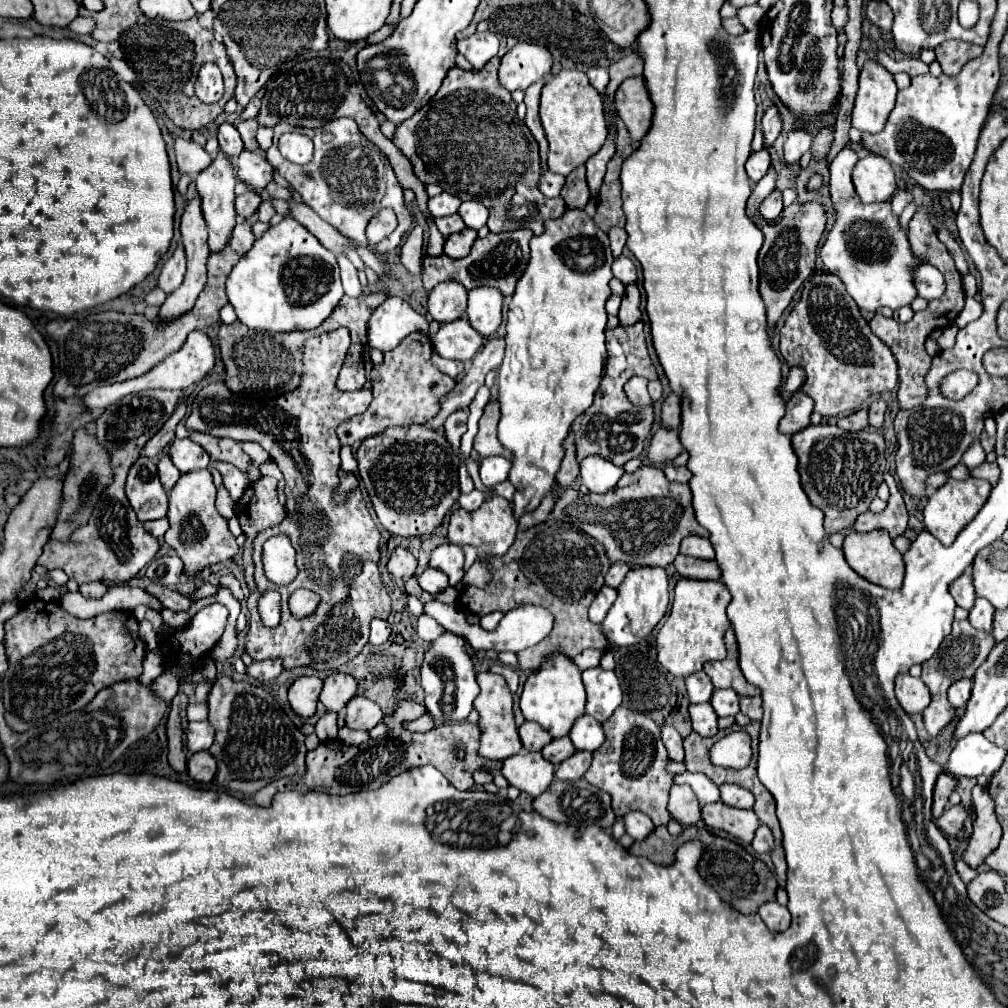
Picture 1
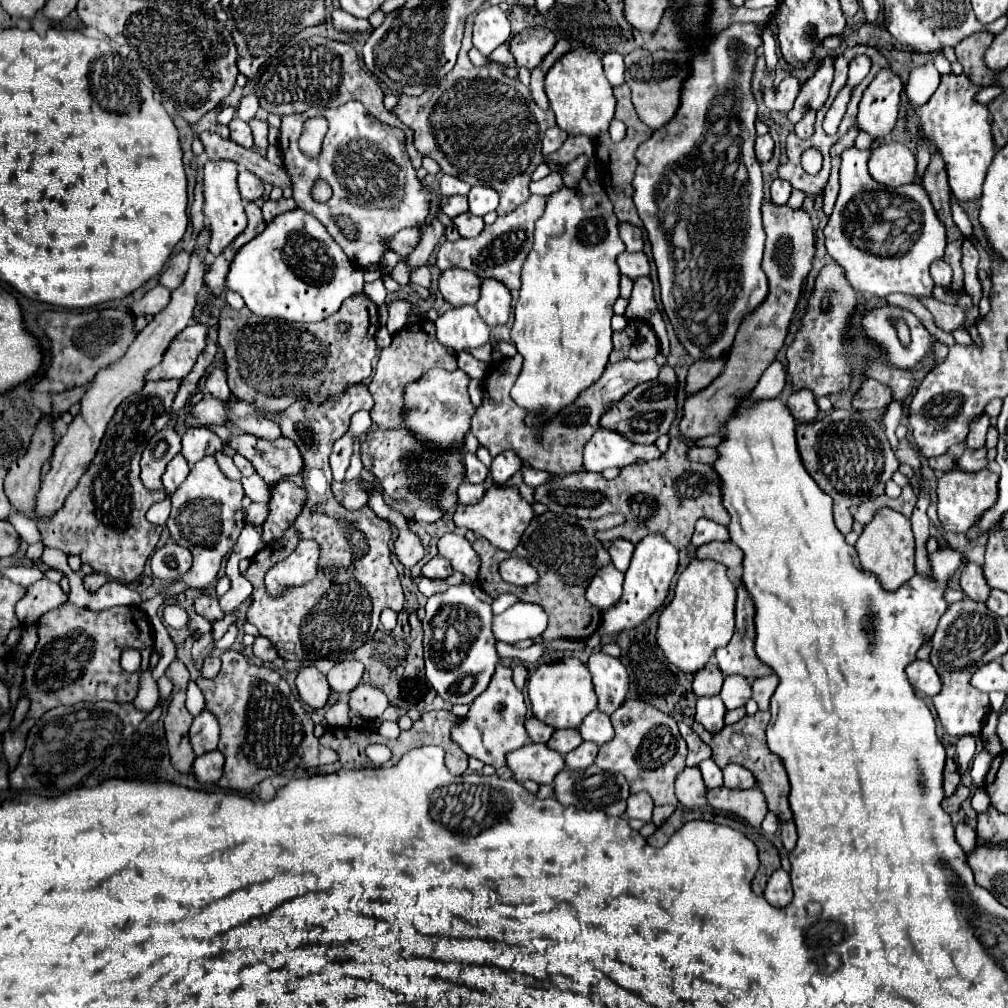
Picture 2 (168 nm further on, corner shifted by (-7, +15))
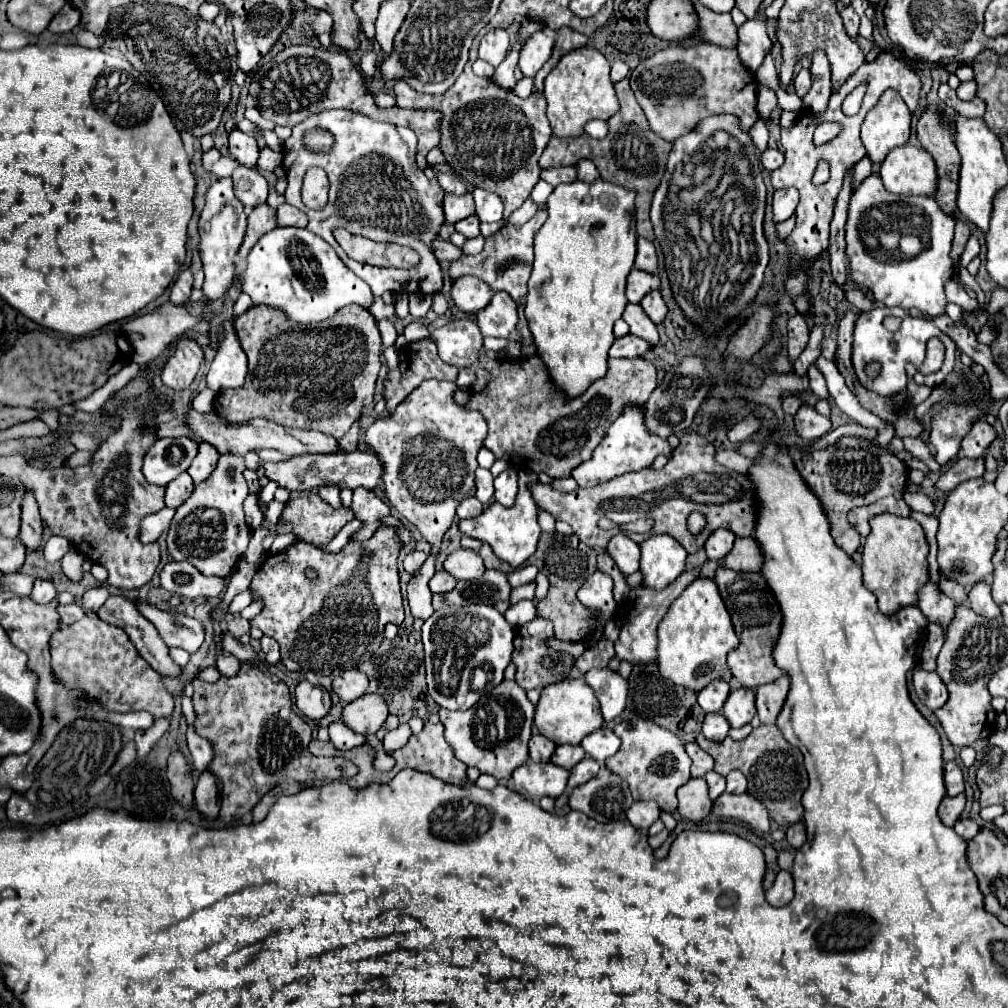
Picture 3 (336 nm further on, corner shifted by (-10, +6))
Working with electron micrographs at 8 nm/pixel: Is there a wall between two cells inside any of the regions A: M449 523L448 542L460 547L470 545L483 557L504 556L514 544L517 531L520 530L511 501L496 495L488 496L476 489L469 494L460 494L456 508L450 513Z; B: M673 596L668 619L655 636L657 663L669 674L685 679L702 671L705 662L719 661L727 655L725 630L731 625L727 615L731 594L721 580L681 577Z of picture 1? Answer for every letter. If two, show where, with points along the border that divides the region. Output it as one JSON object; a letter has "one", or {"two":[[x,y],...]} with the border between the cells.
{"A":{"two":[[488,496],[472,511],[459,506],[456,507]]},"B":"one"}

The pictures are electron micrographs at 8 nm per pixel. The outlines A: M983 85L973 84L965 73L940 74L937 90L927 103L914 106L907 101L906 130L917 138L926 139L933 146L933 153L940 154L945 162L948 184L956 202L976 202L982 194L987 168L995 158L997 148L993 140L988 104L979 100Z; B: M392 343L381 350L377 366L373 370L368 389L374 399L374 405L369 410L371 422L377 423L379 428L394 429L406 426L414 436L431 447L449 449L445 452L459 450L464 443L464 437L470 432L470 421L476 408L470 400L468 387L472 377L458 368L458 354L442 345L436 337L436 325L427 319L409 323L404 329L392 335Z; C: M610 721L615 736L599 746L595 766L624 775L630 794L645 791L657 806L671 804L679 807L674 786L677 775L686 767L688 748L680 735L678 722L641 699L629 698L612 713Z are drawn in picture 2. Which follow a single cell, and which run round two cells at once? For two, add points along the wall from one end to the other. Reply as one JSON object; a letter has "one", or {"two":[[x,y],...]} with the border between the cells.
{"A":"one","B":{"two":[[458,368],[450,371],[431,368],[404,389],[403,424]]},"C":"one"}

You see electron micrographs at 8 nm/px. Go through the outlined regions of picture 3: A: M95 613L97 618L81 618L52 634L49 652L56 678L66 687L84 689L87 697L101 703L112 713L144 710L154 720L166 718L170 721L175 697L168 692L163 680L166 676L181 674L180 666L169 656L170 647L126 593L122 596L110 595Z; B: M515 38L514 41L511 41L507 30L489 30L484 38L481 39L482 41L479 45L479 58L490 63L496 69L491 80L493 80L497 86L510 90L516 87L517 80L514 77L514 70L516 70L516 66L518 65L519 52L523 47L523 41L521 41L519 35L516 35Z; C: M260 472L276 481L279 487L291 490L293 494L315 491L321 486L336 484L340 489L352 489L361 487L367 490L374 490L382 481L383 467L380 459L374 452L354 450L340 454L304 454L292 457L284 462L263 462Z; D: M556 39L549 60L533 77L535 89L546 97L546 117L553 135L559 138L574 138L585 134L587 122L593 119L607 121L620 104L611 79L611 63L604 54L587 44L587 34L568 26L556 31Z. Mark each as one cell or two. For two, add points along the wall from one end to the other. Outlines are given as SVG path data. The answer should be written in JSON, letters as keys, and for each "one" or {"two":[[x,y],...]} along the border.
{"A":{"two":[[98,617],[121,627],[137,652],[164,677]]},"B":{"two":[[511,41],[506,55],[495,67]]},"C":"one","D":{"two":[[586,45],[575,47],[559,58],[542,82],[543,92]]}}

